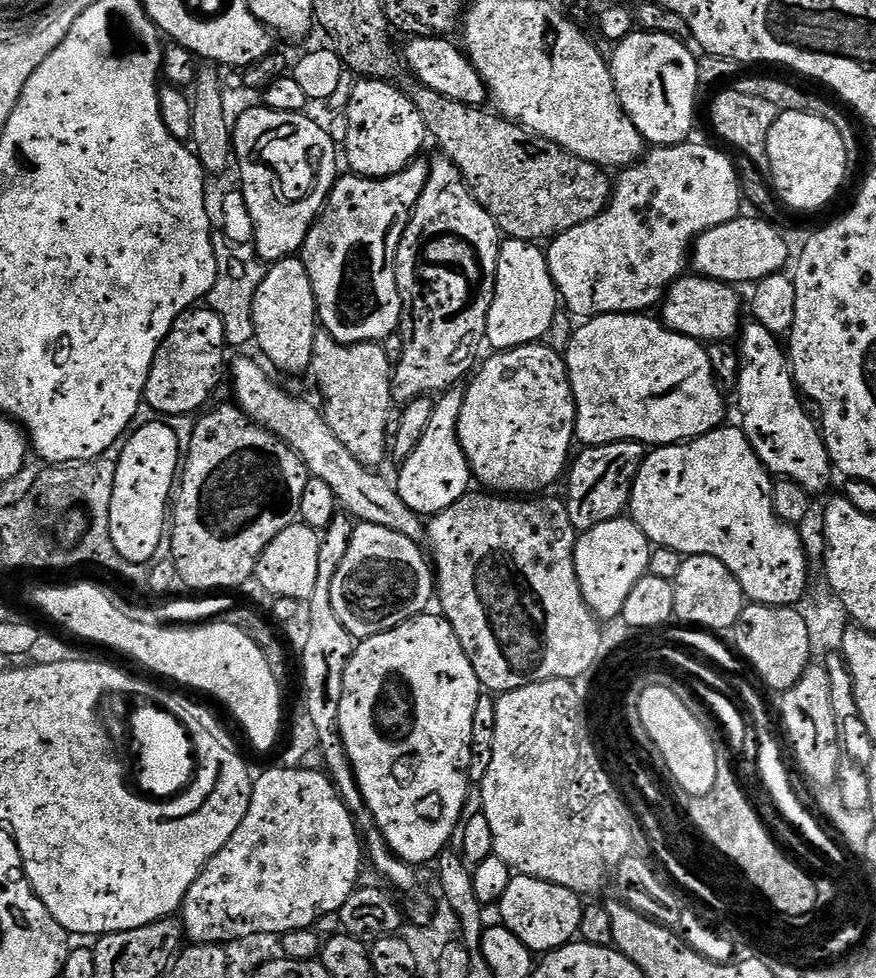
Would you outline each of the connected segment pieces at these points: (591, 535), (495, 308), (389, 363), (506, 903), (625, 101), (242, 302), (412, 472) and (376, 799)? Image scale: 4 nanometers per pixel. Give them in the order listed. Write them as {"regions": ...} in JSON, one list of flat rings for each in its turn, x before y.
{"regions":[[[631,518,602,522,602,526,594,526,588,532,579,533,574,550,578,586,584,601,588,603,588,609,595,614,597,620,607,622,615,616,616,619,623,617,630,590,638,586,648,571,652,549,648,535]],[[505,239,498,254,494,302,490,302,490,314,486,318,484,338,487,347,505,352,511,348,543,341,557,311,558,293,548,269,545,249,539,243]],[[323,330,317,331,314,340,314,354,312,355,311,375,316,375,316,384,320,387,320,392,324,395,324,404,322,403,322,411,324,421,330,426,330,430,334,430,334,435,338,438,338,442,342,442,342,446,346,446,346,450,350,450,350,454,354,454,354,458,358,462,362,462,373,470,379,469,380,463,390,456,390,424,388,428,388,419,392,416,392,408,394,409,394,401,392,399,392,385,394,383,394,362,386,354,383,343,377,342,374,344,343,344,338,342,328,332]],[[516,874,498,901,499,908,503,927,510,929,533,954,547,954,577,939,584,904,581,897,566,890,566,886]],[[634,30,624,40,615,45,610,52,610,67,614,86,630,122,642,133,645,141,652,146,682,144,689,139,692,127,696,124,696,91,702,88,698,78,698,56,687,48,684,40,670,34,654,34]],[[223,234,212,237,213,250,217,260,217,280,206,297,207,307,214,309,226,330,226,341,236,348,251,345,256,339,254,326,254,300,258,286,266,271,265,261,260,259,252,244,238,245]],[[457,386,448,389,436,400,436,409,430,417,430,426,426,426,426,434,422,434,422,442,399,465,400,477,395,477,396,493,422,518,431,518,437,512,446,510,454,502,458,502,469,491,474,477,468,467,468,459,458,438,458,418,462,414,464,388]],[[425,614,415,616,412,620,402,622,394,630,386,630,382,634,365,636,355,645,350,662,346,666,346,682,342,686,342,706,340,707,338,720,340,722,340,737,346,746,346,754,352,763,354,774,358,778,358,786,362,790,362,798,378,826,378,830,388,843,388,849,407,864,421,866,431,865,439,857,440,853,453,843,462,821,465,819,464,807,468,804,468,788,470,781,470,758,472,757,472,731,474,730,474,706,478,706,478,698,482,695,482,689,478,678,474,674,474,666,470,666,470,658,462,650,450,622,443,615]]]}

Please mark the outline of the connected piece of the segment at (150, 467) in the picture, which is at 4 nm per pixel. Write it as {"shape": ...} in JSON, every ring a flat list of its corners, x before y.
{"shape":[[163,419,144,425,128,436,125,452,117,464,117,478,114,479,112,495,114,547,118,549,118,554,122,554,122,558,126,558,126,562,148,564,155,561,155,552,166,530,170,501,181,468,182,455,179,452,178,438]]}

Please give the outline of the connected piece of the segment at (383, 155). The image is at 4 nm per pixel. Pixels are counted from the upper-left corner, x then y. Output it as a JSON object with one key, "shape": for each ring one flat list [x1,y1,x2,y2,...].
{"shape":[[360,78,356,82,346,111,349,133,342,152,348,155,349,169,355,175,381,180,408,168,423,153,424,143,430,140,427,123,403,87,388,80]]}

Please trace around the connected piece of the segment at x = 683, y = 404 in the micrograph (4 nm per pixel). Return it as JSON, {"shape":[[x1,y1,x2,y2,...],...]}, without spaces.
{"shape":[[615,312,605,316,593,316,585,319,584,324,575,329,563,353,565,366,568,367,570,384,573,388,573,398,576,399,576,433,575,439,584,446,598,444,616,444,620,440,631,440,645,446,663,446,666,444,683,444,690,440,696,440,705,436,708,432,721,427,724,420,724,396,721,385,710,366,707,347,699,340,691,340,689,336,683,336,681,332,671,332,659,319,651,320,648,314,629,314,627,312]]}

